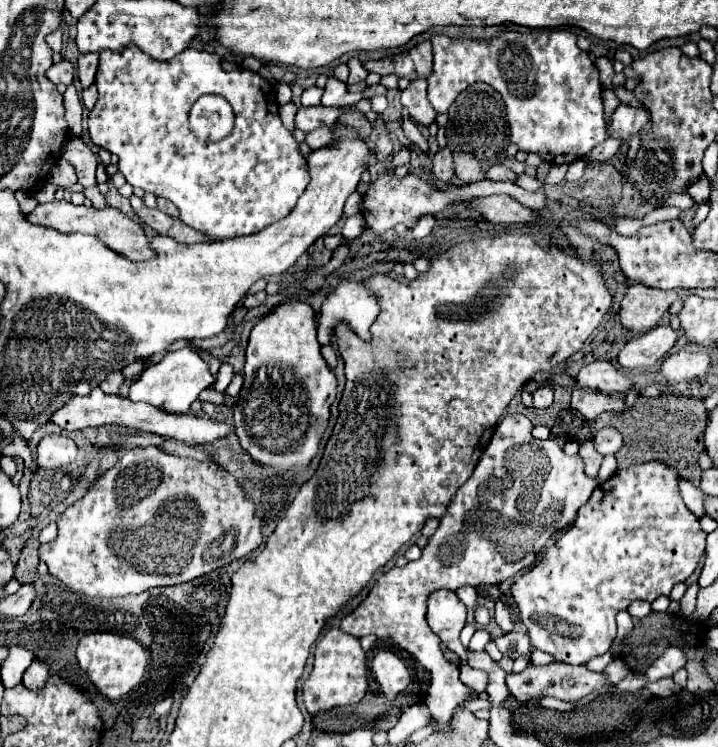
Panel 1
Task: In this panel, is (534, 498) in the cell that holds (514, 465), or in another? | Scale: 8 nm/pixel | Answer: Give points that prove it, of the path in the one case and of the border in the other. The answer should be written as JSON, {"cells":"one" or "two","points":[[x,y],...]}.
{"cells":"one","points":[[527,480]]}

